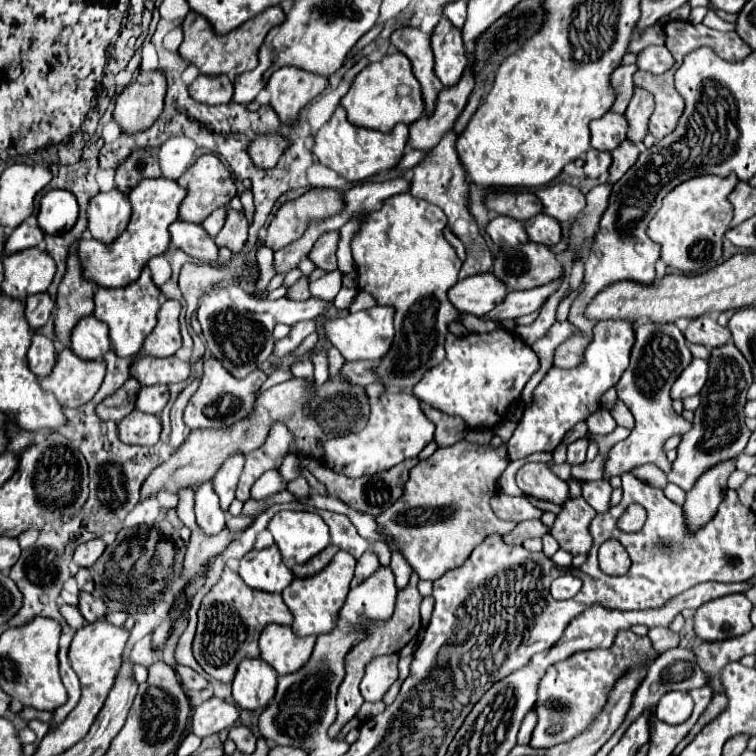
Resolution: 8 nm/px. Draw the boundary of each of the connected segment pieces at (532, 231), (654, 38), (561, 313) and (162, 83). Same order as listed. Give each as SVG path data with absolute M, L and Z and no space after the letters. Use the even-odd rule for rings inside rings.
M539 213L535 219L529 219L525 223L525 229L527 229L529 241L533 243L551 247L561 241L561 225L553 217L547 217L543 213Z
M656 23L644 30L638 37L633 38L629 44L628 52L639 53L641 49L650 45L664 45L665 44L665 32L663 26Z
M582 282L578 289L573 291L570 295L568 295L563 301L559 304L557 308L556 320L559 322L565 321L568 318L568 314L570 311L571 303L574 301L575 297L581 293L583 290L584 283Z
M161 69L139 71L137 79L117 97L113 119L125 133L137 133L151 127L163 111L167 81Z

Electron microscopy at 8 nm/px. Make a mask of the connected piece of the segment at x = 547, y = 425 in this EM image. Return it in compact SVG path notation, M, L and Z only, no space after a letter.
M625 319L599 321L593 329L593 341L585 351L585 359L575 369L551 367L533 391L531 405L525 407L513 437L507 441L509 459L523 459L539 451L553 451L579 421L587 421L601 407L601 395L611 389L629 365L629 353L635 343L633 323Z

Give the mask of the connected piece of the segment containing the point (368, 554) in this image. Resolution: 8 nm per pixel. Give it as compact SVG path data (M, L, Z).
M365 551L365 553L361 555L361 559L357 561L355 577L353 577L353 581L351 581L351 587L355 587L355 585L363 583L363 581L365 581L367 577L371 577L379 567L381 567L379 557L377 557L373 551Z

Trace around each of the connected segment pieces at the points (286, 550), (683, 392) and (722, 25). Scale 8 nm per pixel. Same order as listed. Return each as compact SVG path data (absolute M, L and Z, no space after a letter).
M279 511L267 525L283 559L307 563L329 545L329 527L311 511Z
M693 359L689 363L689 367L679 375L679 379L673 383L673 389L671 389L671 397L673 399L685 399L685 397L691 397L691 395L697 395L705 381L707 381L707 369L709 369L709 363L703 361L703 359Z
M711 7L708 8L709 11L707 12L707 15L705 16L705 19L703 20L703 24L711 27L712 29L718 30L718 31L734 31L735 30L735 24L734 23L728 23L722 19L711 9Z

